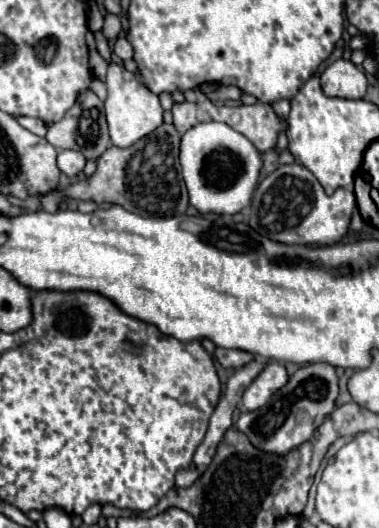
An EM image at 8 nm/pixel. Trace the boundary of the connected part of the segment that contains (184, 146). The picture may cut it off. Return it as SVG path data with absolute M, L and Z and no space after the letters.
M204 122L182 134L180 166L188 190L188 202L198 212L232 216L244 210L252 200L262 168L262 154L248 138L232 130L228 124Z

